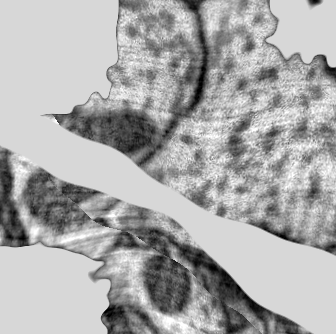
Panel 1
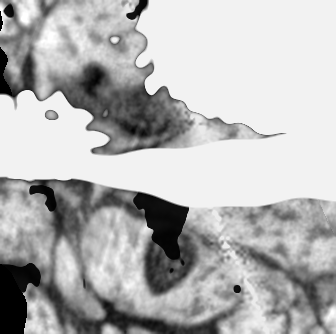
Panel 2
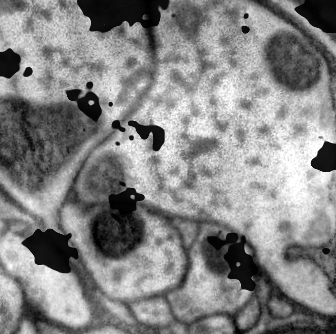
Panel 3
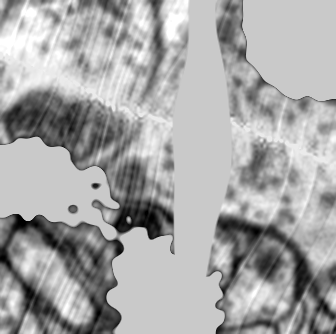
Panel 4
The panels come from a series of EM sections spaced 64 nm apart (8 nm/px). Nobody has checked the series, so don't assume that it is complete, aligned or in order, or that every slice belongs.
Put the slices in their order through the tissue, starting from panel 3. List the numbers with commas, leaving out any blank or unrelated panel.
3, 4, 1, 2

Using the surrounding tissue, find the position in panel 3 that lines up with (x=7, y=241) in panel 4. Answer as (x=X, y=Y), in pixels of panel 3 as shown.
(x=0, y=245)

